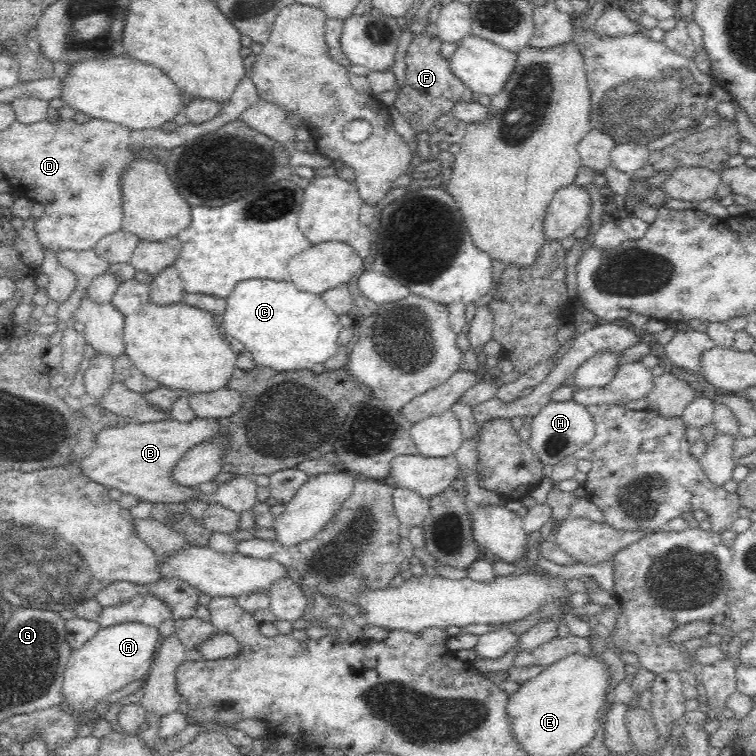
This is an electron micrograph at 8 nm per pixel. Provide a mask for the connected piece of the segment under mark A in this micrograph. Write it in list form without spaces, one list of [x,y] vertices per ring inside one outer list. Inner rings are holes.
[[[134,621],[101,628],[96,636],[88,640],[82,648],[72,650],[63,674],[62,702],[60,702],[60,705],[74,714],[77,712],[92,712],[95,705],[106,700],[106,697],[112,692],[122,690],[126,684],[134,682],[134,680],[145,681],[153,663],[154,655],[160,648],[161,640],[162,638],[156,628]]]

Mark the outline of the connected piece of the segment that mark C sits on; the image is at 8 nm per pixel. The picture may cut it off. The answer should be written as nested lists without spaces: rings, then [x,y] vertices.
[[[242,280],[233,291],[219,323],[221,331],[228,339],[240,340],[259,367],[276,372],[306,370],[336,354],[342,325],[321,296],[299,292],[290,280]]]

